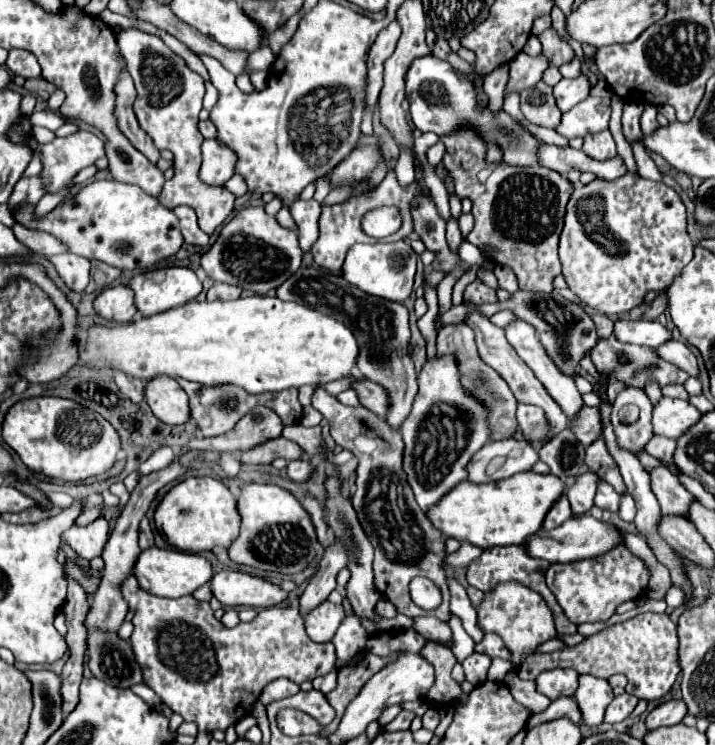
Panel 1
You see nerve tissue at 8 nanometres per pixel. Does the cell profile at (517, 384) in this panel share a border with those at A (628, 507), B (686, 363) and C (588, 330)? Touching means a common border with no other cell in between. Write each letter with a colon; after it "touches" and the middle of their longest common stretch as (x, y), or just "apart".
A: apart
B: apart
C: touches (481, 314)

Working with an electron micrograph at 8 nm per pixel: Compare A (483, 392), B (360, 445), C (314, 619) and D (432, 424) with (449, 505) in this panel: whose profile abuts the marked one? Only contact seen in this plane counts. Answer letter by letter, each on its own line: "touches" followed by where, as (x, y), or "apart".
A: apart
B: touches (433, 525)
C: apart
D: touches (445, 493)

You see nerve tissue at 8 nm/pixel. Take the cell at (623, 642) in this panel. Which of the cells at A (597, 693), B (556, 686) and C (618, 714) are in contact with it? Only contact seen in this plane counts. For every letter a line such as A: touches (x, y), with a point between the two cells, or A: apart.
A: touches (594, 676)
B: touches (556, 668)
C: touches (633, 694)

